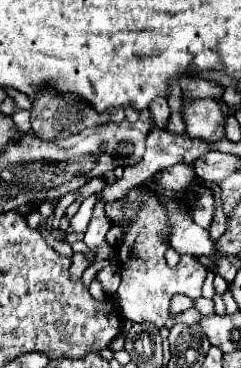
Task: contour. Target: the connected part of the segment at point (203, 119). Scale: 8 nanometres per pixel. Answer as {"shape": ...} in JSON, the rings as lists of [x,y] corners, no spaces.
{"shape":[[[213,99],[181,101],[181,117],[189,137],[203,141],[219,141],[225,135],[225,115]]]}

